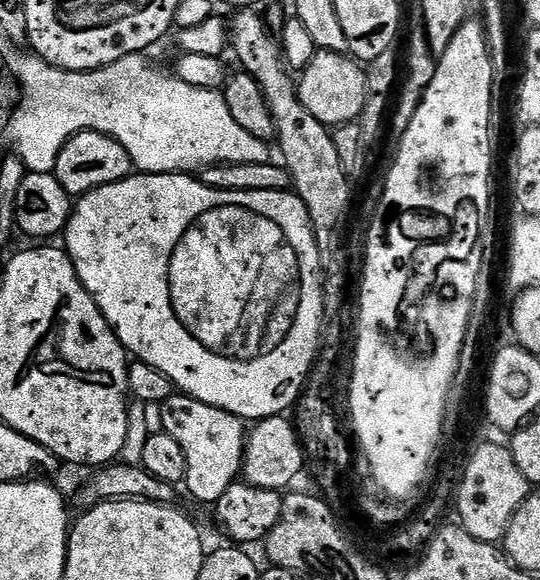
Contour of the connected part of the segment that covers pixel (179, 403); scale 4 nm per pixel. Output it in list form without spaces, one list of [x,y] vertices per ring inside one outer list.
[[[176,394],[165,400],[162,403],[162,417],[162,431],[172,434],[172,438],[184,446],[184,454],[188,458],[184,488],[200,503],[217,505],[224,490],[228,490],[228,486],[239,479],[248,435],[247,425],[240,417],[185,394]]]

